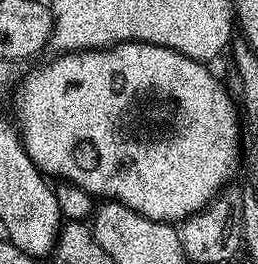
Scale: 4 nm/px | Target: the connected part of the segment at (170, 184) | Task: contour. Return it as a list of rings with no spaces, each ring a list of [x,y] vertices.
[[[117,42],[113,46],[106,48],[100,48],[97,50],[81,50],[78,52],[63,52],[55,58],[52,62],[47,62],[44,66],[39,66],[23,83],[19,86],[19,124],[17,120],[17,130],[21,135],[21,141],[25,149],[27,149],[27,155],[33,160],[33,164],[44,175],[50,176],[55,180],[62,180],[64,182],[72,182],[77,184],[81,188],[85,188],[85,192],[89,192],[92,196],[99,200],[114,200],[125,204],[131,210],[137,211],[141,216],[151,218],[155,222],[169,222],[172,224],[178,224],[187,218],[190,214],[198,214],[199,211],[207,209],[208,205],[215,201],[217,195],[228,185],[227,182],[231,178],[231,173],[235,170],[235,161],[240,161],[241,158],[241,114],[237,109],[237,102],[231,99],[231,94],[222,86],[221,83],[215,82],[215,78],[211,75],[211,66],[197,61],[195,58],[185,56],[181,52],[177,52],[173,48],[165,48],[164,46],[158,46],[157,44],[149,44],[148,42]]]

